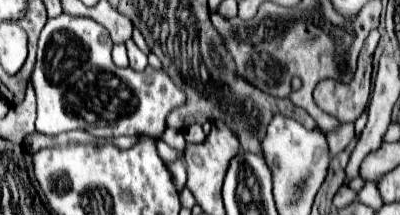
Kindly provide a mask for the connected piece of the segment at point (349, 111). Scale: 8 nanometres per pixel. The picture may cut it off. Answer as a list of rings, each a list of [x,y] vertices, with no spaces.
[[[371,31],[369,37],[365,39],[365,45],[359,53],[357,61],[357,71],[355,71],[352,80],[345,84],[342,82],[334,81],[327,78],[319,82],[313,92],[313,98],[315,103],[329,115],[337,117],[341,123],[355,123],[359,119],[359,115],[367,108],[370,95],[371,95],[371,69],[373,69],[372,59],[377,47],[377,41],[379,41],[379,31]]]

